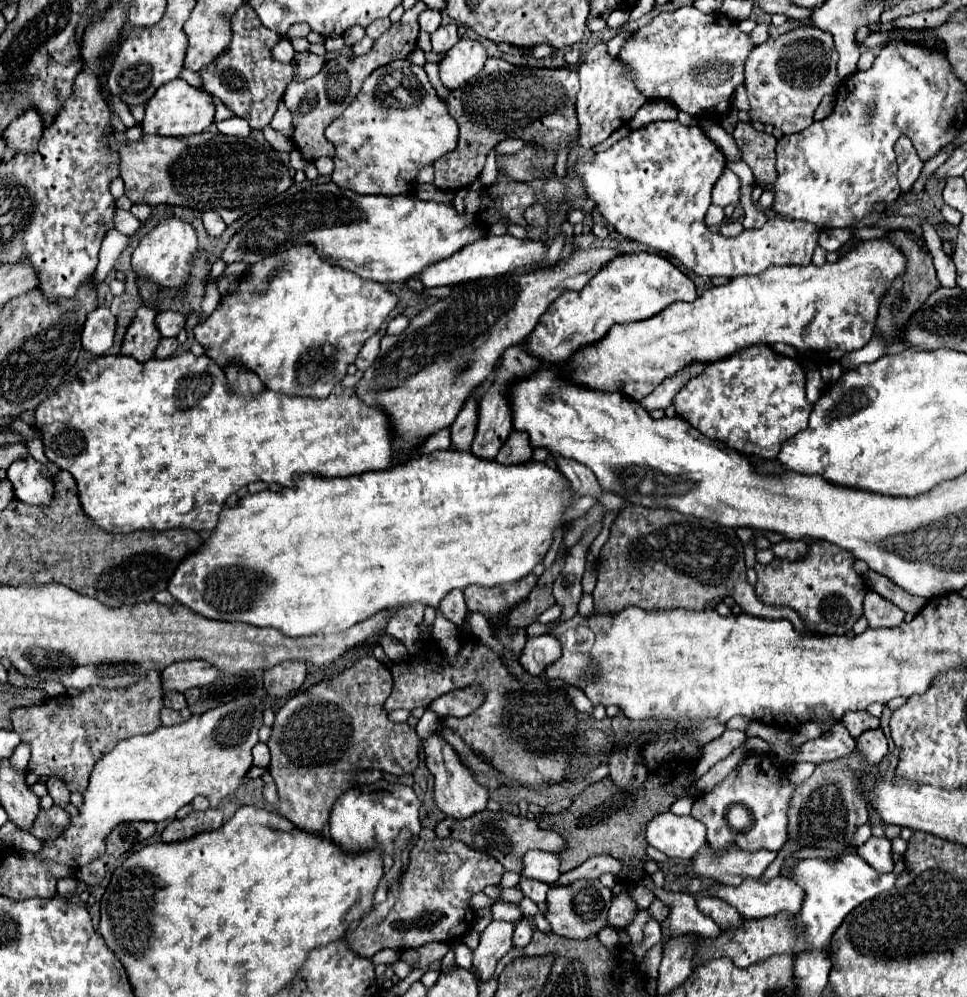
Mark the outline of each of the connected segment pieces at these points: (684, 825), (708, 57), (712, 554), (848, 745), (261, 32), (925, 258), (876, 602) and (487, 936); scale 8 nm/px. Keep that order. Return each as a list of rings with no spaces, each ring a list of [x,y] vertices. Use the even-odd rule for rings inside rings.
[[[669,813],[655,815],[647,823],[645,839],[651,847],[663,851],[667,857],[691,861],[701,845],[705,845],[705,825],[693,817],[679,817]]]
[[[681,7],[673,13],[659,13],[651,23],[637,29],[621,47],[619,61],[637,89],[647,99],[671,101],[679,111],[693,117],[719,117],[727,111],[737,85],[743,83],[743,65],[751,51],[751,41],[721,13],[701,13],[695,7]]]
[[[627,505],[611,525],[611,535],[601,549],[597,561],[597,587],[593,589],[595,611],[617,613],[627,605],[635,605],[647,611],[661,609],[691,609],[703,611],[705,605],[719,597],[733,597],[735,603],[749,615],[761,619],[789,619],[797,631],[809,633],[803,619],[789,607],[765,605],[757,599],[753,585],[747,581],[747,567],[743,561],[743,543],[735,529],[717,525],[707,519],[687,517],[671,509],[647,509],[641,505]]]
[[[839,721],[833,725],[833,729],[813,741],[807,741],[799,747],[799,753],[795,757],[795,763],[811,761],[811,763],[825,763],[835,761],[845,755],[851,755],[855,751],[855,739],[847,733]]]
[[[245,3],[233,13],[233,27],[233,51],[219,55],[199,73],[203,79],[203,89],[219,97],[237,117],[247,119],[251,129],[263,131],[271,123],[283,91],[295,79],[295,67],[293,63],[273,59],[271,49],[281,41],[281,35],[263,27],[251,5]]]
[[[893,231],[891,235],[887,235],[889,241],[893,241],[895,245],[899,245],[905,255],[907,255],[907,273],[901,275],[899,279],[893,281],[893,287],[887,291],[887,295],[883,297],[883,303],[879,307],[879,317],[877,317],[877,333],[889,339],[897,339],[901,329],[905,327],[905,323],[909,321],[909,317],[915,313],[915,309],[921,307],[921,303],[937,289],[941,287],[941,283],[935,277],[935,267],[933,267],[933,259],[921,251],[921,247],[905,233],[905,231]]]
[[[869,591],[865,595],[863,607],[869,627],[897,627],[905,617],[905,613],[897,605],[891,605],[891,601],[879,597],[879,593],[875,591]]]
[[[491,921],[489,927],[481,933],[479,947],[473,951],[473,967],[481,973],[483,981],[487,981],[493,975],[499,959],[513,947],[513,931],[513,923]]]

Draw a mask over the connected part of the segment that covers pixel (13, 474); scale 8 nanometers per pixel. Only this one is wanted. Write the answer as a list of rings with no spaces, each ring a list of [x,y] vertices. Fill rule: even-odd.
[[[31,455],[11,463],[9,471],[7,471],[7,479],[13,483],[13,489],[15,489],[15,497],[23,503],[29,503],[29,505],[49,505],[51,503],[51,497],[53,497],[53,479],[51,479],[51,471],[47,465],[35,461]]]

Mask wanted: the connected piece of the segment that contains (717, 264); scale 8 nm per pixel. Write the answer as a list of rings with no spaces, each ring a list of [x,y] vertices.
[[[651,123],[603,153],[581,157],[575,169],[603,219],[623,237],[677,257],[701,277],[759,275],[771,265],[809,265],[817,247],[815,225],[783,217],[773,217],[761,229],[747,229],[731,239],[707,229],[705,214],[712,204],[713,185],[725,169],[725,157],[697,125]]]

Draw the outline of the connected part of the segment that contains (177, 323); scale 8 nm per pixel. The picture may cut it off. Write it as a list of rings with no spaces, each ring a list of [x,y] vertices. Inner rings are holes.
[[[177,311],[157,313],[157,329],[163,337],[177,337],[177,333],[185,327],[185,317]]]

